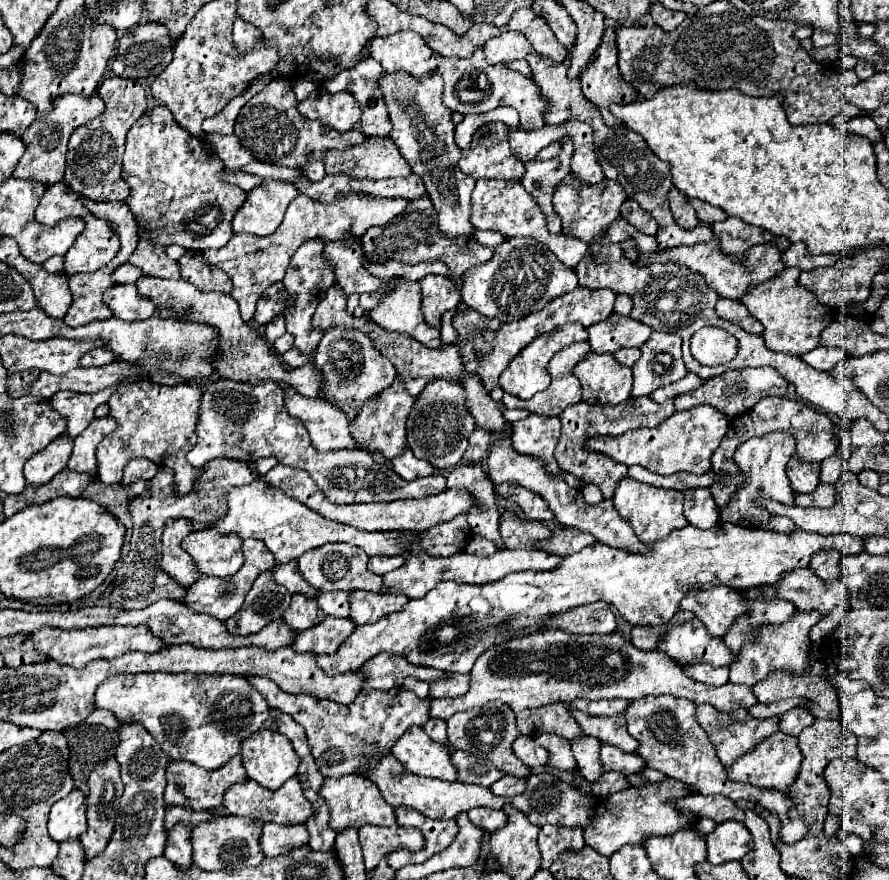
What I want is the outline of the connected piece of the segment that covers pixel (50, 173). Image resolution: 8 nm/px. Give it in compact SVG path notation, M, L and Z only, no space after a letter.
M64 94L64 96L56 96L52 98L52 110L38 116L30 128L20 136L26 152L20 158L16 170L14 170L14 178L24 178L24 180L36 180L36 182L44 182L46 186L52 186L56 182L64 180L64 162L66 162L66 146L68 146L68 138L70 134L78 128L88 124L90 120L94 120L96 116L100 116L104 112L104 100L98 94L92 96L72 96L72 94Z

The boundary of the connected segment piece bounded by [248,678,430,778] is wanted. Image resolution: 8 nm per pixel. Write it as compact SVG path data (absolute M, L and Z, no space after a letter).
M248 678L248 682L264 692L272 708L282 710L304 726L316 766L326 778L362 774L364 766L370 766L374 756L386 754L404 730L410 726L424 726L430 720L430 698L416 698L416 694L404 688L392 688L388 692L364 690L352 706L340 706L336 702L316 702L316 698L308 698L308 694L284 694L268 678Z

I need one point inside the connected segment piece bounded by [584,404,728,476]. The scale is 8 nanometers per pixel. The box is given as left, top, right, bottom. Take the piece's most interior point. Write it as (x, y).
(684, 442)

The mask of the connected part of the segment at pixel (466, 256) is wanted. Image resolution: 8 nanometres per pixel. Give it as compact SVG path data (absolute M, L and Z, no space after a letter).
M424 194L424 198L408 202L406 210L402 214L398 214L396 218L392 218L392 222L388 222L388 226L368 230L368 234L364 234L364 238L362 238L362 250L364 250L364 256L368 256L372 262L400 260L404 264L418 264L418 262L426 262L426 260L440 260L452 270L452 279L456 281L455 285L459 290L462 286L460 280L462 272L472 266L488 262L488 258L492 258L492 254L494 254L492 248L478 244L472 236L468 236L468 238L444 236L438 228L438 214L436 214L436 208L432 206L428 194Z

